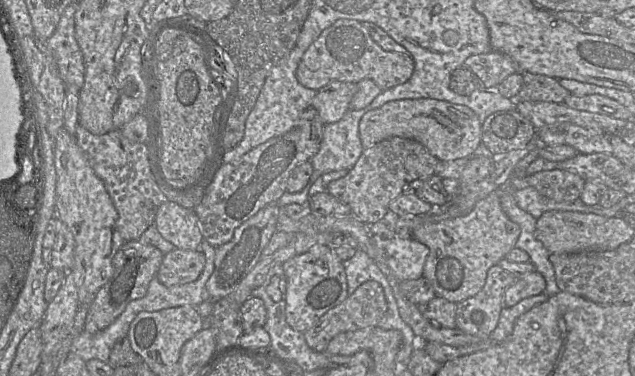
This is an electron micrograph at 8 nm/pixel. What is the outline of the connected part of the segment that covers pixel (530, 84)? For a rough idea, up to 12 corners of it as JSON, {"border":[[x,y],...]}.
{"border":[[523,73],[516,101],[564,103],[558,79]]}

